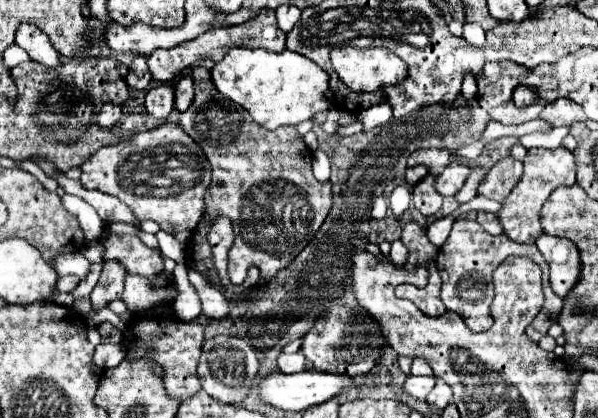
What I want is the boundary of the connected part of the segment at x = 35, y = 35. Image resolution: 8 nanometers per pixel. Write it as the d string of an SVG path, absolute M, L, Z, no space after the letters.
M22 23L16 31L16 45L20 45L34 61L46 65L46 67L56 67L60 63L58 51L52 47L50 39L34 27L32 23Z

